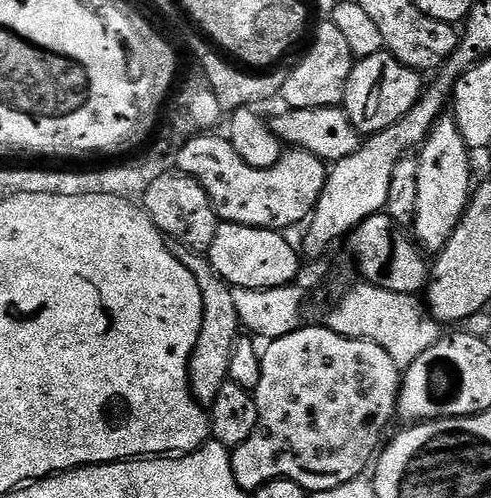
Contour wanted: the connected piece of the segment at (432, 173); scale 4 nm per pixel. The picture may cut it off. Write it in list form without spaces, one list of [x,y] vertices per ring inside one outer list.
[[[443,115],[432,127],[428,139],[417,150],[418,174],[416,175],[416,219],[412,226],[417,244],[427,254],[437,255],[452,239],[452,231],[466,214],[472,196],[470,185],[470,157],[472,151],[460,135],[460,127],[453,116]]]

